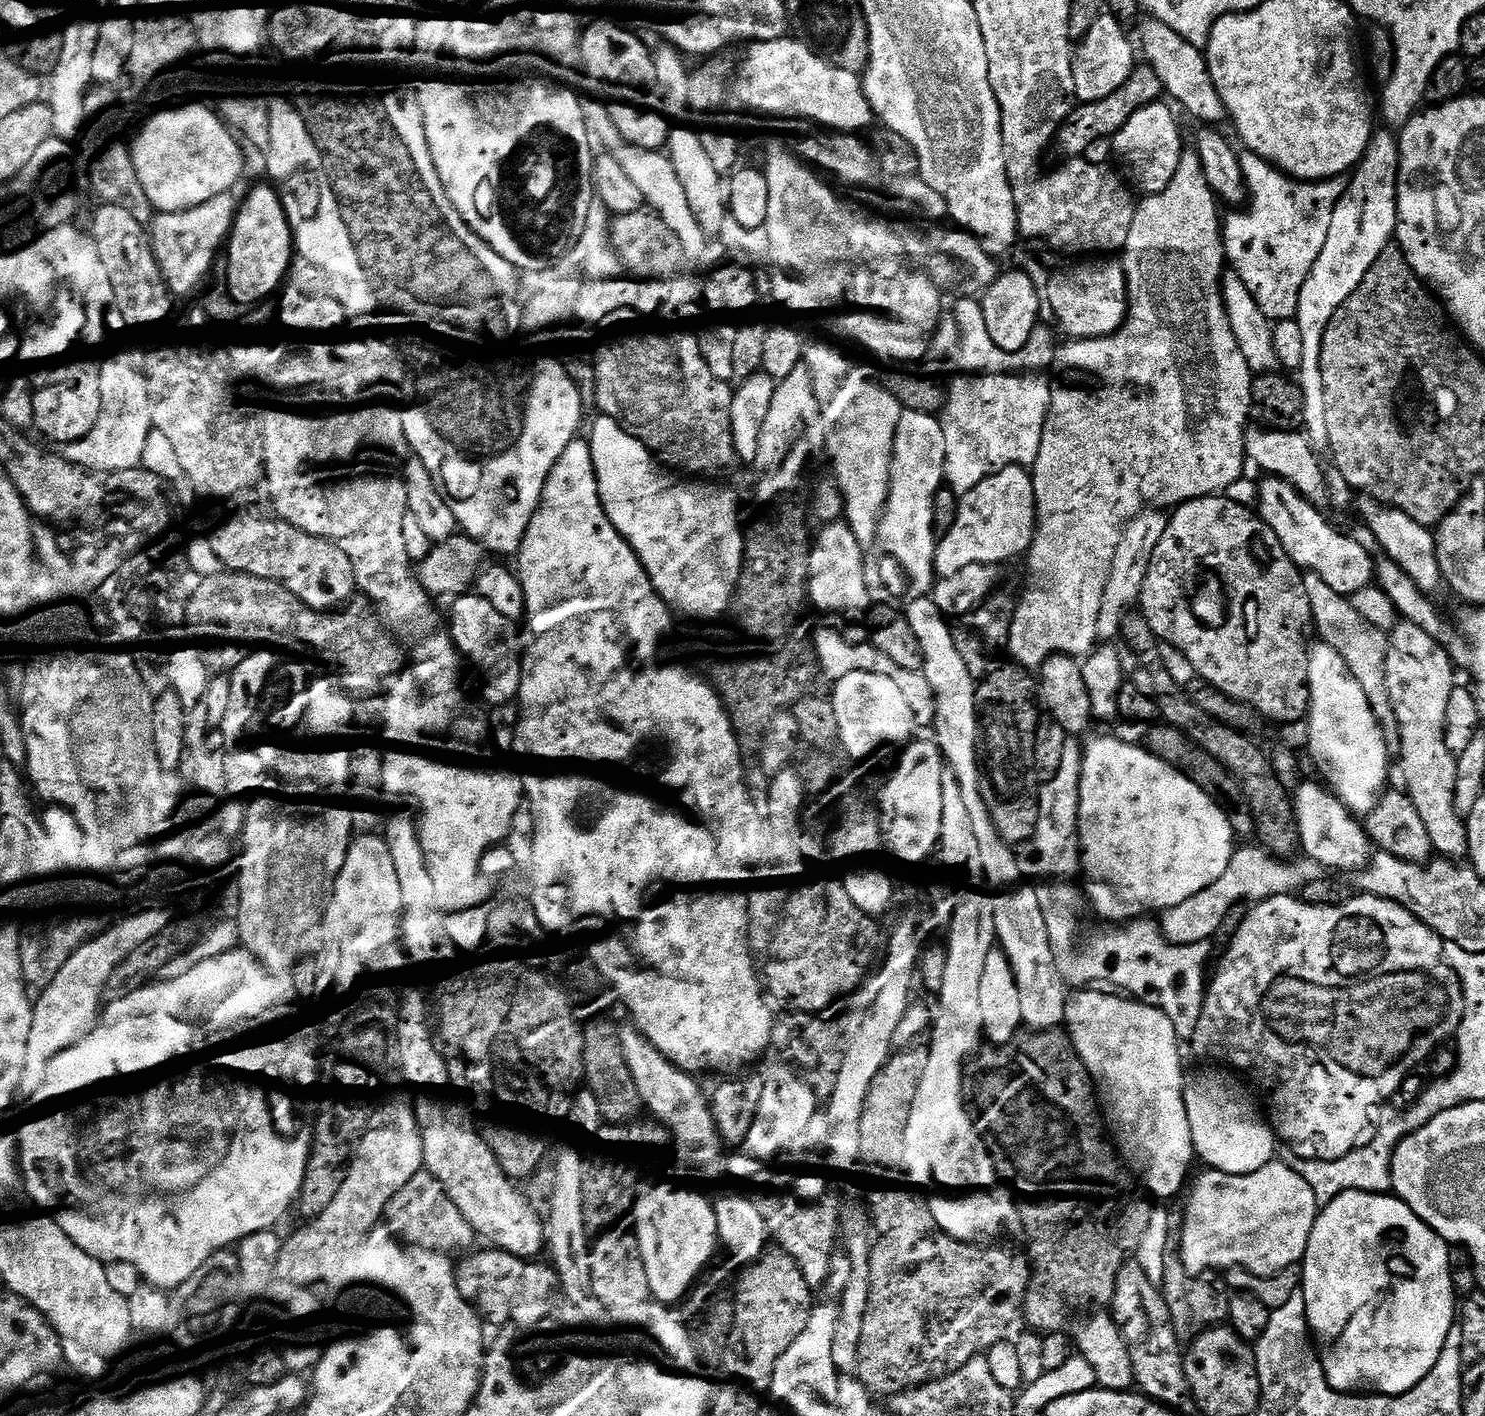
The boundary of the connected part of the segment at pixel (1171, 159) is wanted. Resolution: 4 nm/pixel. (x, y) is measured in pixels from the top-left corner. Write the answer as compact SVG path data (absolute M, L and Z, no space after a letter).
M1162 100L1140 105L1128 116L1127 121L1112 139L1113 151L1118 156L1120 154L1134 168L1142 184L1158 184L1157 187L1167 187L1181 167L1182 142L1178 122L1171 108L1162 103Z

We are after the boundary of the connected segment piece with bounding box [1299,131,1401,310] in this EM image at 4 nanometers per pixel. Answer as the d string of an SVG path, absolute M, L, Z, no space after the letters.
M1377 131L1372 141L1368 143L1368 149L1364 157L1351 173L1347 181L1343 196L1336 203L1336 209L1330 222L1330 234L1326 234L1326 242L1318 254L1306 282L1300 288L1301 309L1313 304L1316 308L1328 308L1335 310L1344 304L1346 298L1355 290L1356 285L1362 283L1370 266L1380 257L1380 252L1397 235L1397 177L1401 168L1400 145L1395 135L1388 132Z

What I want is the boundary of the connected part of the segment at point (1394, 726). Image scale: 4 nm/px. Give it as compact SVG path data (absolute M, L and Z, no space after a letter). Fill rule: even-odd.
M1309 571L1304 578L1304 585L1310 598L1312 607L1312 620L1315 623L1328 624L1330 643L1342 654L1352 676L1366 690L1366 698L1374 710L1374 714L1380 720L1380 726L1384 730L1384 739L1389 745L1396 746L1400 743L1400 727L1398 718L1394 714L1394 706L1390 702L1390 686L1386 686L1386 658L1388 657L1388 646L1390 636L1383 627L1372 624L1363 611L1352 609L1352 600L1335 592L1318 575L1317 572Z

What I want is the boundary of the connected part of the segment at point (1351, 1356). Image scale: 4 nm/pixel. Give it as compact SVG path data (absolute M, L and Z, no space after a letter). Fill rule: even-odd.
M1349 1191L1347 1194L1341 1194L1332 1201L1330 1210L1324 1210L1317 1215L1316 1220L1312 1224L1312 1232L1308 1236L1308 1245L1304 1251L1304 1259L1302 1261L1302 1267L1304 1267L1304 1285L1302 1285L1302 1291L1304 1294L1304 1305L1306 1306L1306 1314L1308 1315L1308 1326L1309 1329L1314 1333L1315 1341L1318 1343L1318 1352L1324 1361L1324 1374L1333 1387L1348 1388L1356 1386L1359 1380L1377 1380L1378 1383L1384 1384L1404 1384L1400 1386L1411 1386L1421 1380L1423 1376L1427 1375L1431 1371L1433 1365L1436 1364L1437 1355L1443 1345L1444 1340L1454 1328L1454 1319L1458 1308L1458 1300L1456 1304L1456 1296L1452 1293L1452 1260L1448 1257L1448 1248L1450 1248L1449 1241L1445 1240L1439 1232L1436 1231L1435 1227L1431 1223L1427 1224L1410 1205L1404 1200L1399 1200L1396 1196L1390 1196L1391 1194L1381 1194L1379 1192L1360 1192L1360 1191Z

